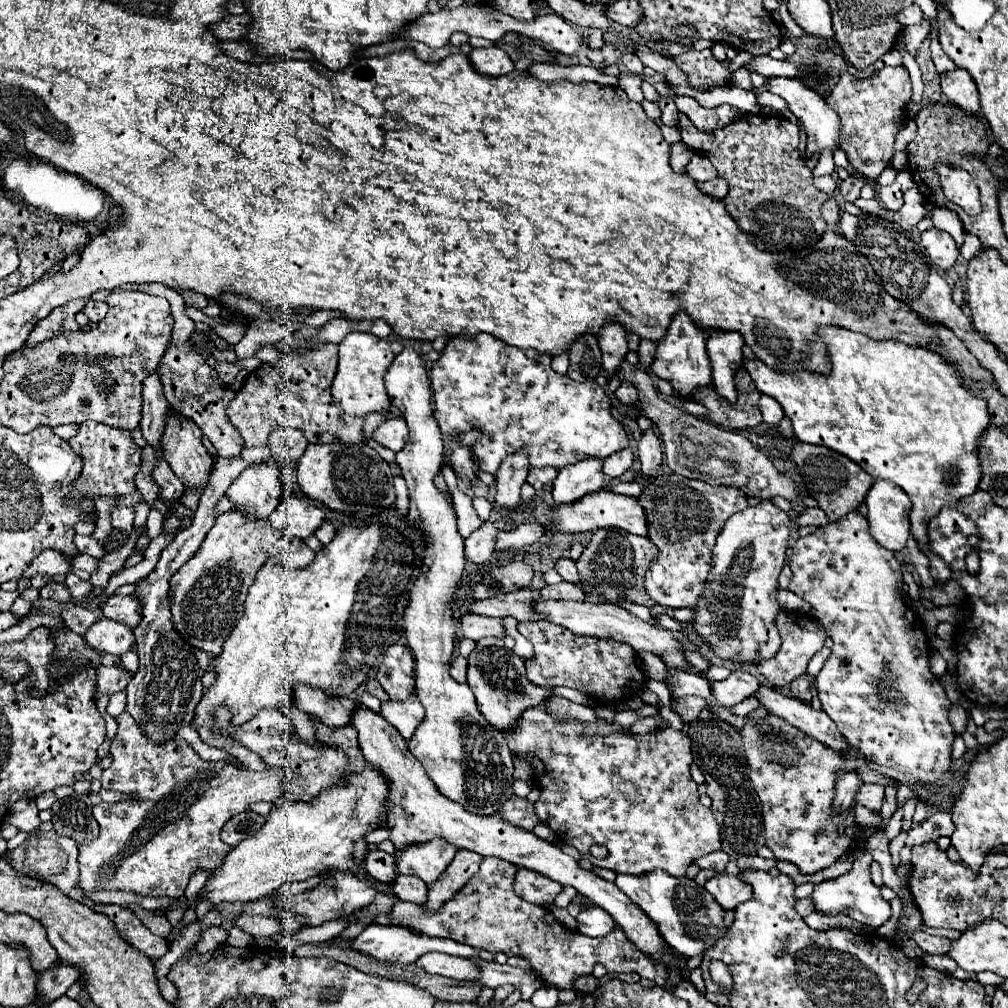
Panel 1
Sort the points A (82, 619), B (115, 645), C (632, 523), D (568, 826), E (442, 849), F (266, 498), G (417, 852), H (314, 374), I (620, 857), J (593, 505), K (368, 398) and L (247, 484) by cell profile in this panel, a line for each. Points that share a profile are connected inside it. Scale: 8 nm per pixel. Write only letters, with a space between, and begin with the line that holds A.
A
B
C J
D I
E G
F L
H
K

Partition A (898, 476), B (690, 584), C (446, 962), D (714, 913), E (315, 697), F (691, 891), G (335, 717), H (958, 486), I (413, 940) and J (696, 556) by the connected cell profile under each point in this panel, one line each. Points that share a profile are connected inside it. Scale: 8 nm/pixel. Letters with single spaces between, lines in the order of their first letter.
A H
B J
C
D F
E G
I

